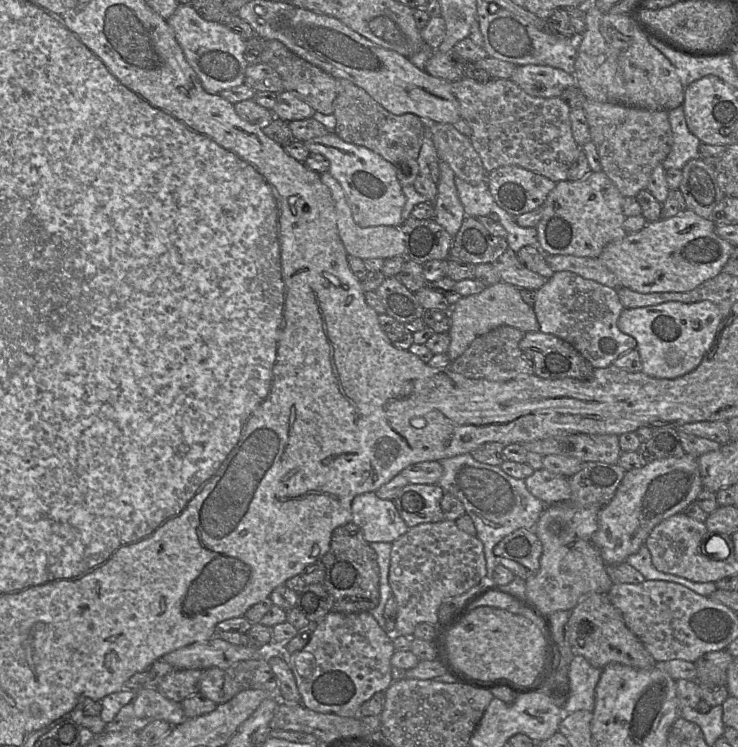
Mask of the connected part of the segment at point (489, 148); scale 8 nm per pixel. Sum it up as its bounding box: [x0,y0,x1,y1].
[451,78,581,183]

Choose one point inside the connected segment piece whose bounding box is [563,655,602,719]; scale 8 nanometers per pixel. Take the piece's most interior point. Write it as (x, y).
(583, 678)

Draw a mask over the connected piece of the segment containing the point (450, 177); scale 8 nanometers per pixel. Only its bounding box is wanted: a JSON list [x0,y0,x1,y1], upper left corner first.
[434,160,465,237]

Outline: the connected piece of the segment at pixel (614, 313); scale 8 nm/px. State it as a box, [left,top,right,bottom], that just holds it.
[534,271,637,369]

